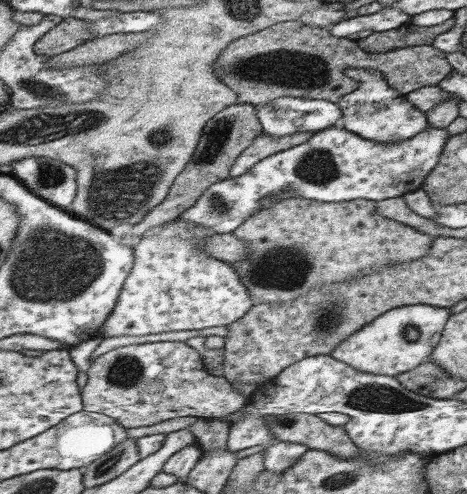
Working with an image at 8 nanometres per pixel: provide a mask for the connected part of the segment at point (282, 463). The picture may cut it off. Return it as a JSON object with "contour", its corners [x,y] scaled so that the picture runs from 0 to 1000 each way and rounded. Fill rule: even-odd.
{"contour":[[[587,893],[587,899],[574,899],[563,911],[567,949],[600,960],[630,937],[638,937],[642,923],[660,909],[664,907],[647,899]]]}

